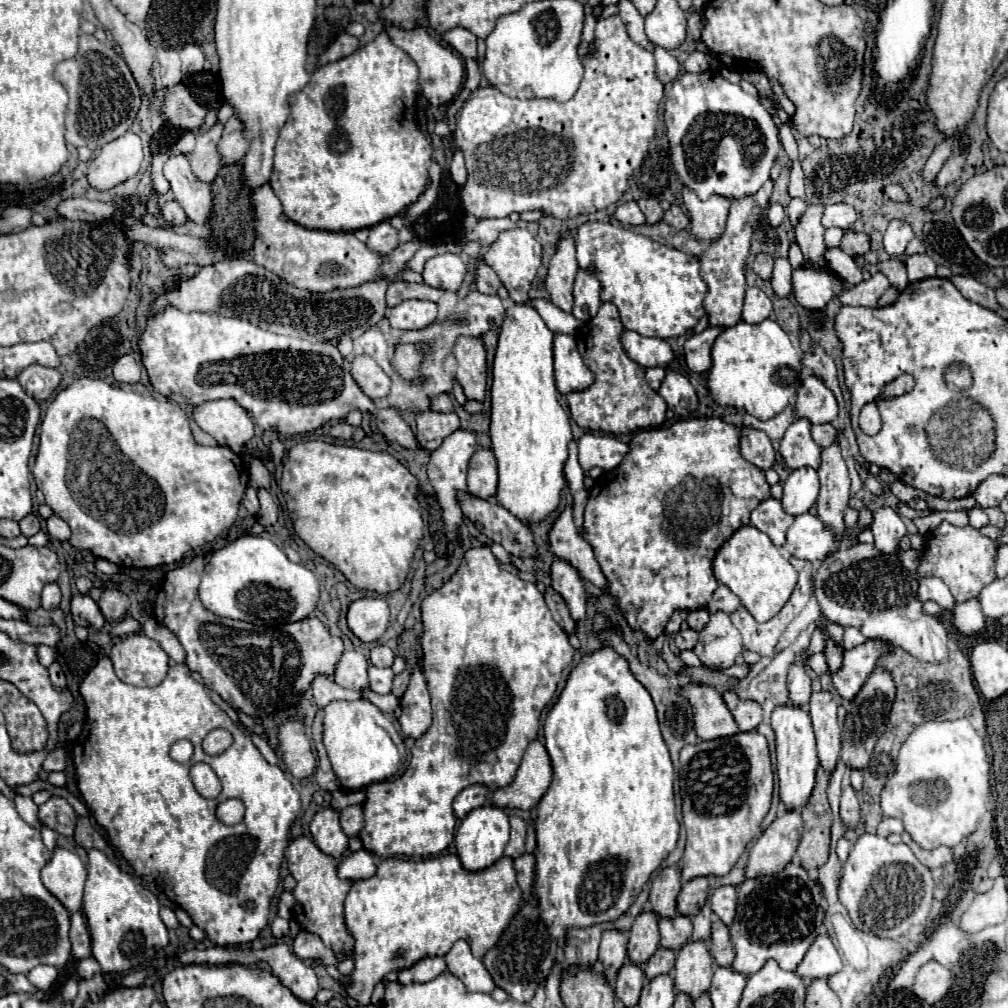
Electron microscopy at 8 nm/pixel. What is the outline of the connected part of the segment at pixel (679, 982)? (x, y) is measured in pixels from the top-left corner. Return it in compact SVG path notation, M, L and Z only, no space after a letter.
M688 942L678 950L676 966L672 972L676 992L684 992L696 1000L710 988L712 980L712 956L706 942Z

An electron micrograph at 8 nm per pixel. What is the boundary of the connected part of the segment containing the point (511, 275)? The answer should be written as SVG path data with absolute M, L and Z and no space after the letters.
M514 228L498 236L498 240L484 254L484 262L498 274L514 302L528 302L528 290L538 274L538 268L542 266L542 246L526 228Z

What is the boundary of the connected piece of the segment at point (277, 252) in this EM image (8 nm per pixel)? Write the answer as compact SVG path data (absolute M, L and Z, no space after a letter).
M270 184L258 188L252 196L256 208L256 240L254 240L254 262L276 272L282 280L296 288L310 292L328 292L336 288L360 286L378 276L380 254L366 248L364 242L356 240L352 232L330 232L310 230L282 214L282 204L272 192Z

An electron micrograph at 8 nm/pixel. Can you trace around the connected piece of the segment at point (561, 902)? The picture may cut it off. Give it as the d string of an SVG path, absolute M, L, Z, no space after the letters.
M610 648L582 658L544 722L546 750L552 762L552 782L536 806L536 866L532 900L524 898L520 910L502 932L494 948L482 958L494 984L512 1000L530 1002L538 986L548 978L560 940L572 928L586 928L618 920L654 870L666 860L678 842L674 808L674 766L662 740L654 702L646 688L630 674L628 662Z

